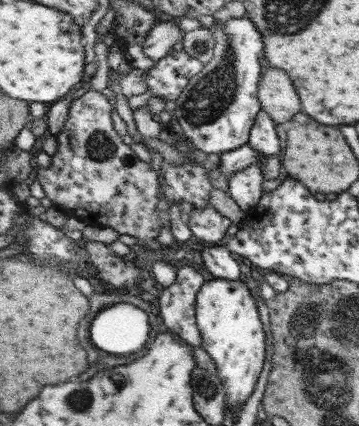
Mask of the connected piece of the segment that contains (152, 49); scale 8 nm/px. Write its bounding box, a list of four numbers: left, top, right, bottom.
[143,19,187,61]

